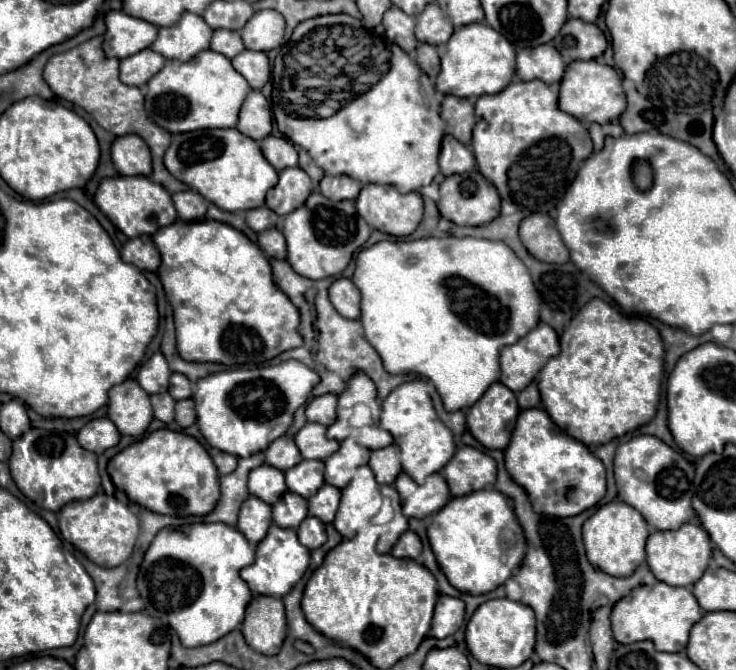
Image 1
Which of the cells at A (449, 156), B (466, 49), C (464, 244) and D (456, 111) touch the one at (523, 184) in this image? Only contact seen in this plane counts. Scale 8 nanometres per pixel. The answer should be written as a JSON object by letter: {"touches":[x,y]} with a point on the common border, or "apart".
{"A":{"touches":[474,156]},"B":{"touches":[493,93]},"C":"apart","D":{"touches":[475,123]}}

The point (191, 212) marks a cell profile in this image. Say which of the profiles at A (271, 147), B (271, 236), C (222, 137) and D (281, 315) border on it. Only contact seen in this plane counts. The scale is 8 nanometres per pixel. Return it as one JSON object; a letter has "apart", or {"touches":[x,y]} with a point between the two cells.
{"A":"apart","B":"apart","C":{"touches":[199,194]},"D":{"touches":[191,221]}}

